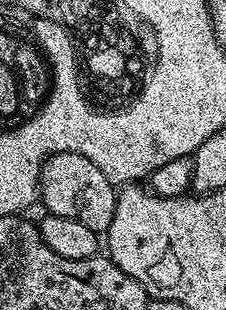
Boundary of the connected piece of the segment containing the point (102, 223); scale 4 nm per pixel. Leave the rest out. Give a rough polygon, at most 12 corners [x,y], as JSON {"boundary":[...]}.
{"boundary":[[80,153],[42,167],[40,203],[104,233],[115,184]]}

